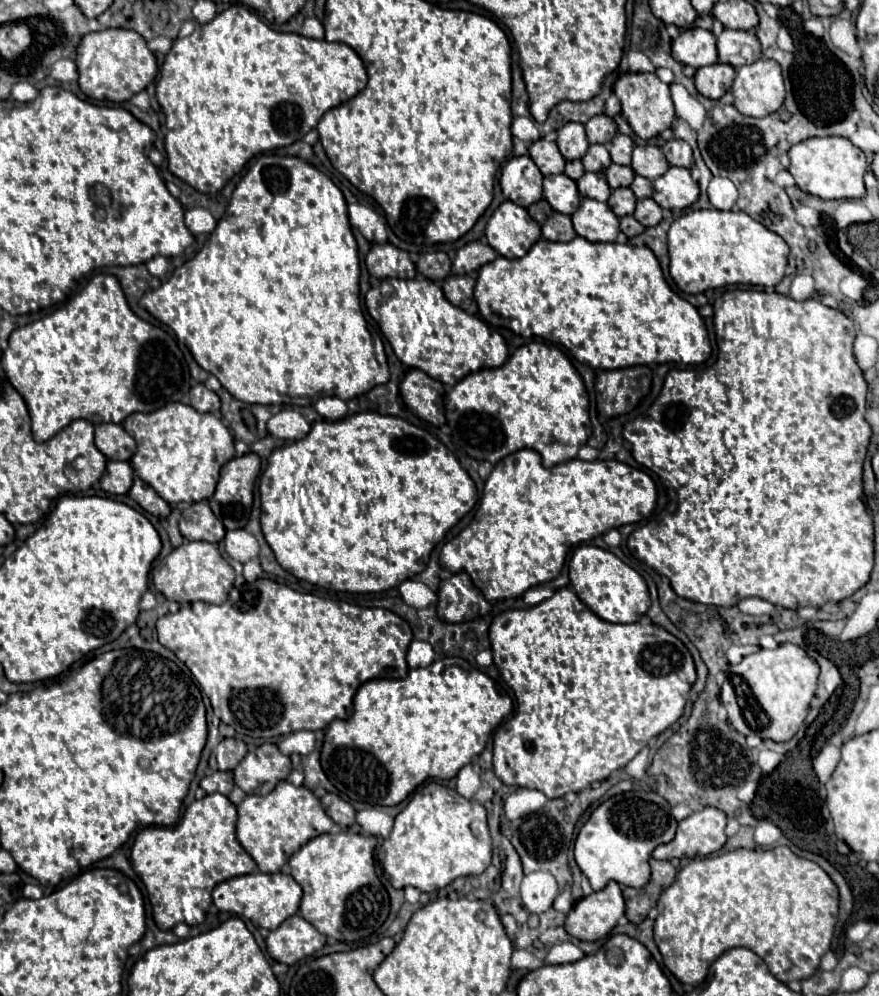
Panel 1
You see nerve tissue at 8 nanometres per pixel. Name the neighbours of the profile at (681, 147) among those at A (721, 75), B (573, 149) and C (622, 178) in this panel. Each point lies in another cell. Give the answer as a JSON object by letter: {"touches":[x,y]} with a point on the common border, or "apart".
{"A":"apart","B":"apart","C":"apart"}

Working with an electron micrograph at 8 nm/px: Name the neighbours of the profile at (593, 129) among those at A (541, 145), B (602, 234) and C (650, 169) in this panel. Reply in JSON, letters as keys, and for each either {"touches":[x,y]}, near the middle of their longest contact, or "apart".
{"A":"apart","B":"apart","C":"apart"}

